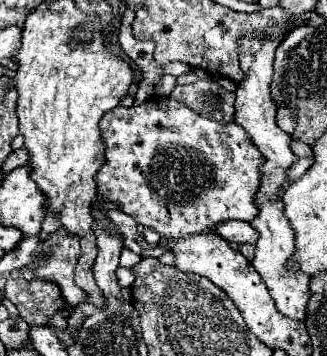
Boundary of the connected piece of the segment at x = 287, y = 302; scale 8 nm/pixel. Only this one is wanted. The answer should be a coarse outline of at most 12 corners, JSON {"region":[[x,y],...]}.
{"region":[[287,33],[239,39],[235,119],[261,151],[253,267],[277,309],[305,321],[309,275],[287,271],[281,189],[299,159],[269,83]]}

